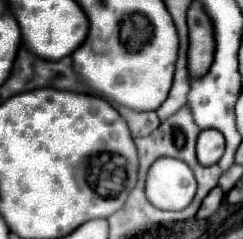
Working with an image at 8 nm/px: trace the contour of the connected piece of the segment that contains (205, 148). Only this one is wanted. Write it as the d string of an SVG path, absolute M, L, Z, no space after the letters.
M207 129L201 131L197 139L197 159L201 165L215 165L225 151L225 139L219 131Z

